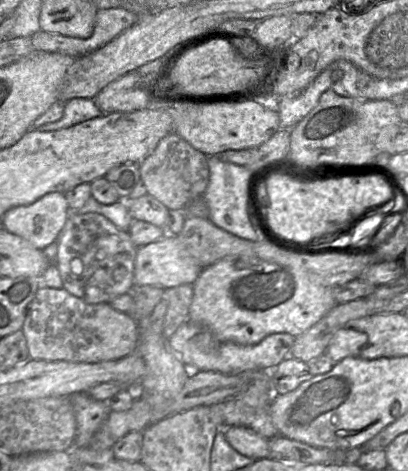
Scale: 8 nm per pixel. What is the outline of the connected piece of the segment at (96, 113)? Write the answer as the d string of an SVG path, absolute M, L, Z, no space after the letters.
M73 98L65 102L64 114L60 120L44 124L36 128L36 130L41 132L56 131L100 117L102 114L103 112L93 99Z

